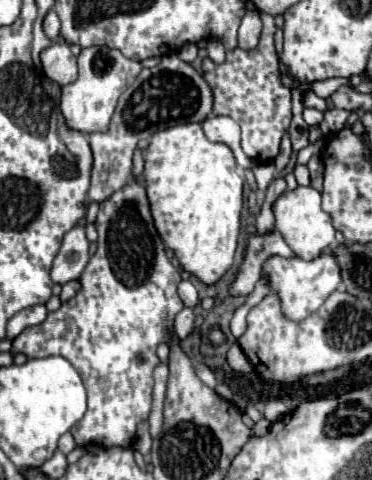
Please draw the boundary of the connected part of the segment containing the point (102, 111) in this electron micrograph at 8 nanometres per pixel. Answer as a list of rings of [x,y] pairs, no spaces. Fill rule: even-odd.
[[[107,46],[81,48],[77,62],[79,78],[61,88],[61,112],[67,120],[67,126],[73,130],[81,130],[85,134],[105,132],[119,96],[125,92],[127,82],[131,82],[133,76],[141,72],[141,64],[137,60],[125,58],[119,50],[111,50]]]

